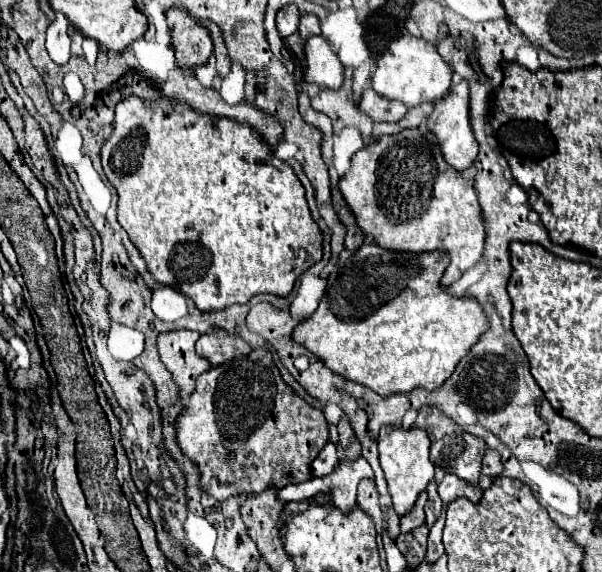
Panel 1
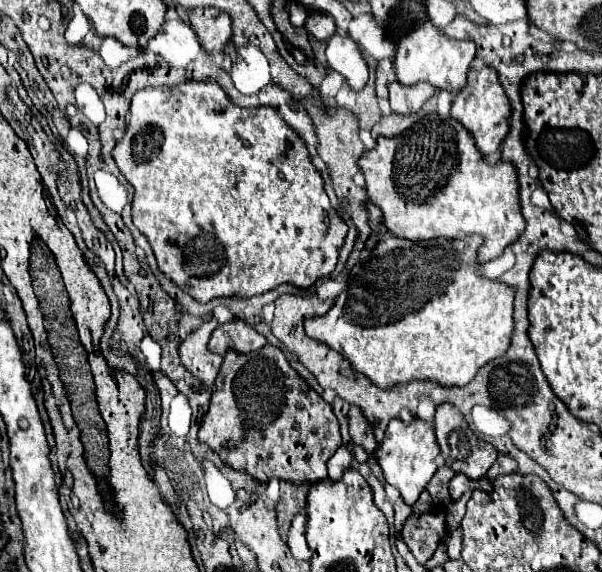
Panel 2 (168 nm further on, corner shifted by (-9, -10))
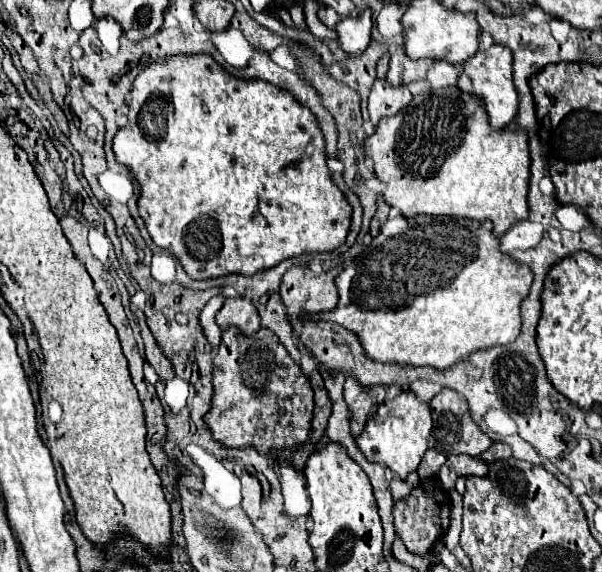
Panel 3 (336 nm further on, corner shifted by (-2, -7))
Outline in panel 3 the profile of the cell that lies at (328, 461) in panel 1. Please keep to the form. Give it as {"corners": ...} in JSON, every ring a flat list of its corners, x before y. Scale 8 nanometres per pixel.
{"corners":[[408,389,408,391,402,391,398,397,384,401,378,407,376,415,366,423,362,435,358,435,356,443,368,461,390,467,398,477,404,479,410,471,418,469,418,465,428,449,430,431,432,431,430,405,418,401,418,397]]}

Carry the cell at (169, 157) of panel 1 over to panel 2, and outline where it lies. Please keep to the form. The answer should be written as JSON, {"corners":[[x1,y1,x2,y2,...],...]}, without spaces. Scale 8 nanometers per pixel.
{"corners":[[187,82,187,84,177,84,173,88,145,88,145,90,139,90,131,100,131,118,129,118,125,136,113,148,113,160,117,162,117,168,135,190,133,206,131,206,133,224,149,240,153,254,157,258,159,270,175,286,179,286,199,302,209,302,213,298,231,298,231,296,251,298,257,294,265,294,267,290,273,290,281,284,291,284,303,290,313,286,319,278,329,276,335,270,339,248,343,246,347,236,347,224,331,208,329,198,323,190,323,180,319,172,311,166,305,144,279,118,279,114,273,108,243,110,225,96,225,92,217,86,217,82]]}

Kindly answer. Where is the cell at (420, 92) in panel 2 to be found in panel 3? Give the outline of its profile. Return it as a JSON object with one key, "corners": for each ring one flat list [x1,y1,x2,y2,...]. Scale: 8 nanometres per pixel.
{"corners":[[400,47,390,59,390,71,388,71,386,79,392,85,426,79,426,71,432,63,434,63,432,59,406,59,406,51,404,51,404,47]]}

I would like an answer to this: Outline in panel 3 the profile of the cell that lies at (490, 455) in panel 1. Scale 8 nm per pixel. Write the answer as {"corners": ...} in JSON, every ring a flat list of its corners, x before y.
{"corners":[[494,441,492,447,486,449,480,457,482,457,486,463,494,463,494,461,498,461,498,459,508,459,510,455,512,455,510,445,506,445,506,443,502,443,502,441]]}

